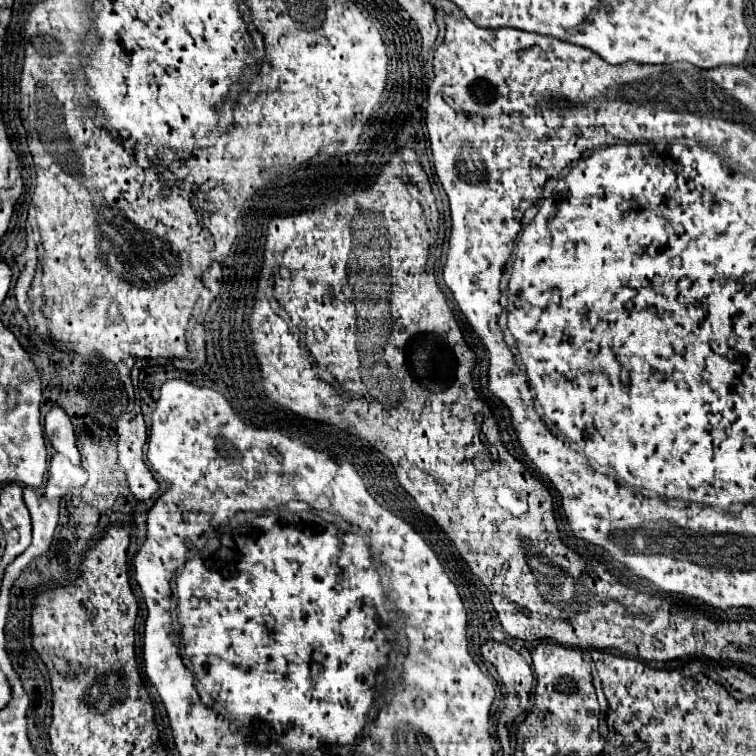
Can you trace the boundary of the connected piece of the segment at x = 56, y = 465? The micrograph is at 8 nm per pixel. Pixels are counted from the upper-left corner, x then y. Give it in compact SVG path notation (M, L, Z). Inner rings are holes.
M55 453L49 461L47 471L47 485L45 485L45 497L63 497L75 487L85 485L87 471L83 467L73 465L67 457L61 457L61 453Z

